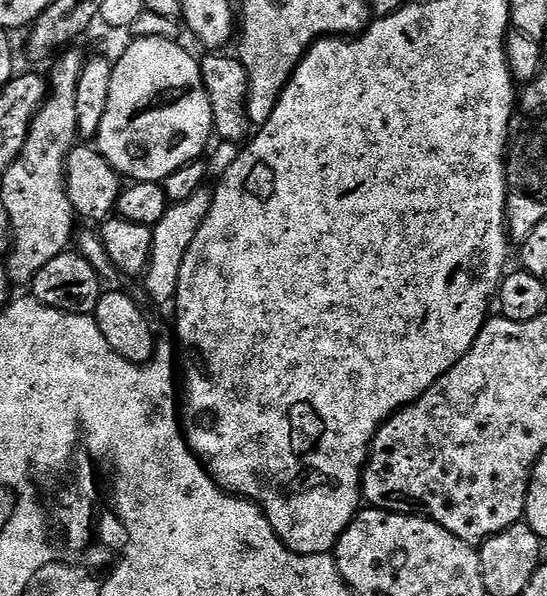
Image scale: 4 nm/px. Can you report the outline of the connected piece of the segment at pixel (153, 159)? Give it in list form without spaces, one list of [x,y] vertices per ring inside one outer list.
[[[138,37],[131,43],[133,45],[120,58],[115,58],[112,67],[112,78],[110,79],[110,99],[106,102],[106,115],[102,118],[102,127],[98,127],[98,135],[94,138],[94,145],[101,155],[112,164],[112,168],[125,178],[132,177],[128,179],[131,179],[133,182],[158,181],[163,183],[170,174],[178,171],[178,167],[182,167],[191,161],[199,161],[205,156],[206,150],[209,148],[208,140],[211,139],[212,141],[214,137],[210,99],[206,95],[206,87],[202,83],[202,71],[200,70],[199,60],[195,56],[192,58],[176,42],[176,39],[172,37]]]

